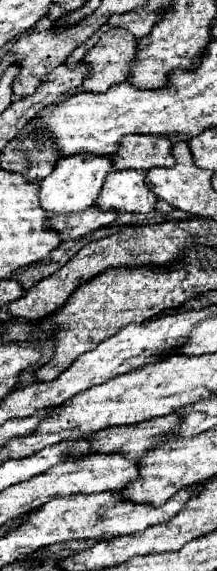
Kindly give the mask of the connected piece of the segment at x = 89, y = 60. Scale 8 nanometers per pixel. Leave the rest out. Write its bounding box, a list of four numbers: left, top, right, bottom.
[70,27,138,95]

